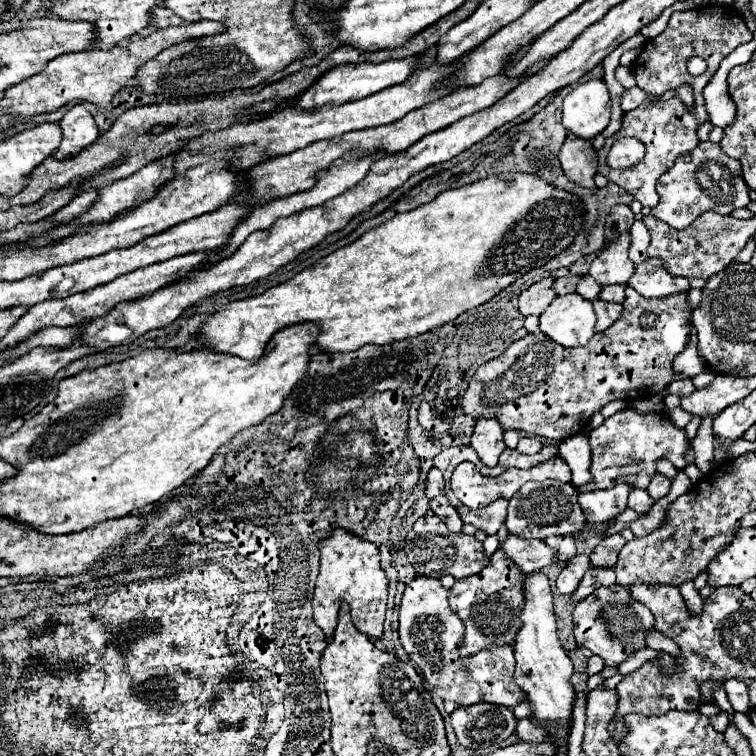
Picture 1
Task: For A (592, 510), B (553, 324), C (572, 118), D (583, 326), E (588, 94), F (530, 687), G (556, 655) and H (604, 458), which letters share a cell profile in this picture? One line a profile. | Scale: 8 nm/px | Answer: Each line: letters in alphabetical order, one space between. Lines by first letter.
A
B D
C E
F G
H

